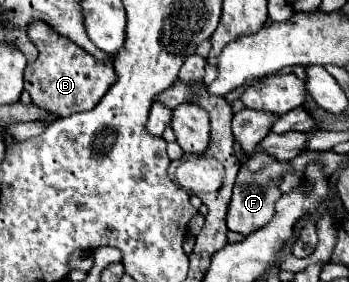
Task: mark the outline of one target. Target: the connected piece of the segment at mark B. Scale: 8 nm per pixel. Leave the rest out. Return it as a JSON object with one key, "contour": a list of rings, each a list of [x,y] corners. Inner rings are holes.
{"contour":[[[31,23],[29,37],[39,49],[39,59],[35,63],[29,63],[25,69],[25,89],[39,109],[45,109],[59,117],[93,109],[107,93],[107,89],[115,83],[117,75],[111,61],[97,61],[95,57],[85,53],[85,49],[77,47],[73,41],[51,29],[47,23]]]}

